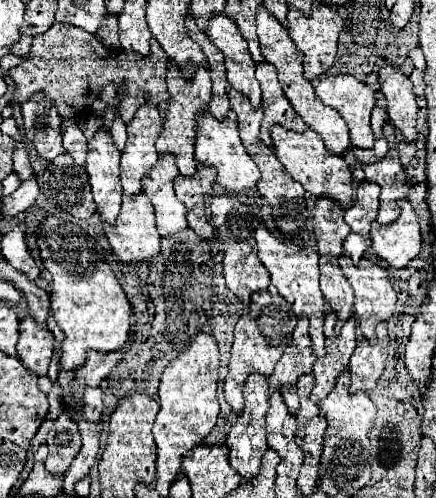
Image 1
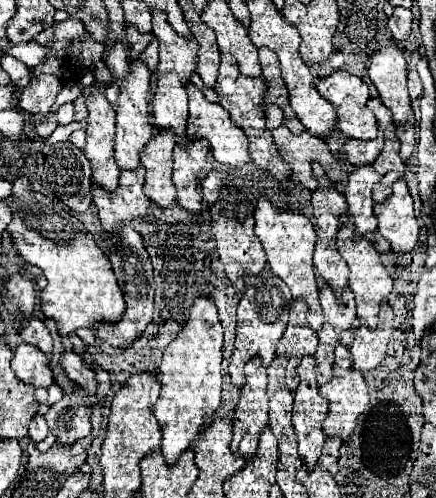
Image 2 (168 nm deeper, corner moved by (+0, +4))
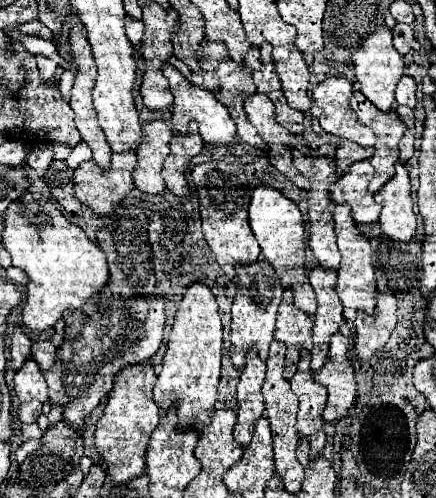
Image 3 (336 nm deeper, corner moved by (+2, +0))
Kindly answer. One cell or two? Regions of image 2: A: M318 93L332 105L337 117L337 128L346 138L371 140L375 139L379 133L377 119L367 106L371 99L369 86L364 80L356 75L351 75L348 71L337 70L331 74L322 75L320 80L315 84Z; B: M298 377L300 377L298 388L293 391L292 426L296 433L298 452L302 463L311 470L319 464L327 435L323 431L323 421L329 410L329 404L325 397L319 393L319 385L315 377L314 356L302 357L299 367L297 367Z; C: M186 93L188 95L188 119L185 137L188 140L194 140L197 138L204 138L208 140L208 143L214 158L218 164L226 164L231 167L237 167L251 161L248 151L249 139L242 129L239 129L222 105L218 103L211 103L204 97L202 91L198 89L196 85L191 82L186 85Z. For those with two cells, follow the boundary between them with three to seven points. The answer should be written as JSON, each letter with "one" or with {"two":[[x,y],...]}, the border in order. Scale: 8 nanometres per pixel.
{"A":"one","B":"one","C":"one"}

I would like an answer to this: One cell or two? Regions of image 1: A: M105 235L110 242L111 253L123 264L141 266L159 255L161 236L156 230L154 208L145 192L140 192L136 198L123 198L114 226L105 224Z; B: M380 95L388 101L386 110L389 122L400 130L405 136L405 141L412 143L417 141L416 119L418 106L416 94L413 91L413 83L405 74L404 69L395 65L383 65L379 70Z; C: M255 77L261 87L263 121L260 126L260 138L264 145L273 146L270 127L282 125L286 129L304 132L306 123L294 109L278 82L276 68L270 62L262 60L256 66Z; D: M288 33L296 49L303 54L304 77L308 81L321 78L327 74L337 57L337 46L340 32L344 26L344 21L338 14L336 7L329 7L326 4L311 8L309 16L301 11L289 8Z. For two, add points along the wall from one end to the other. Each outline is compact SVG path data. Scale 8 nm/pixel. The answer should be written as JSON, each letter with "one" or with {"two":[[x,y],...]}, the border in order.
{"A":"one","B":"one","C":"one","D":"one"}

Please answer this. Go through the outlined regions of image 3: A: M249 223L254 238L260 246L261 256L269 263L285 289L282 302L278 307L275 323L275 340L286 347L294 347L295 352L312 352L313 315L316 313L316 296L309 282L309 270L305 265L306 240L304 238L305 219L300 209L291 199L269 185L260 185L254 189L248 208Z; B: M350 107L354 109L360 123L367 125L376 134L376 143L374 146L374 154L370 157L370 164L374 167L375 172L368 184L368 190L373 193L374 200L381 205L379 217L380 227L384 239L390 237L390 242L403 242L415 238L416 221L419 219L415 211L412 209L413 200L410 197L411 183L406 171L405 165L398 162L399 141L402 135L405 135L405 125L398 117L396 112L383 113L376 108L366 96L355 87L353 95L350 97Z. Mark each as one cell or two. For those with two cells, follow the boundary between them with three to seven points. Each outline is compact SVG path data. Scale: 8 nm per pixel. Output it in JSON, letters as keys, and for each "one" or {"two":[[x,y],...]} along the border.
{"A":{"two":[[285,289],[292,294],[293,304],[298,309],[312,316]]},"B":{"two":[[397,161],[394,166],[394,174],[381,189],[373,194]]}}

